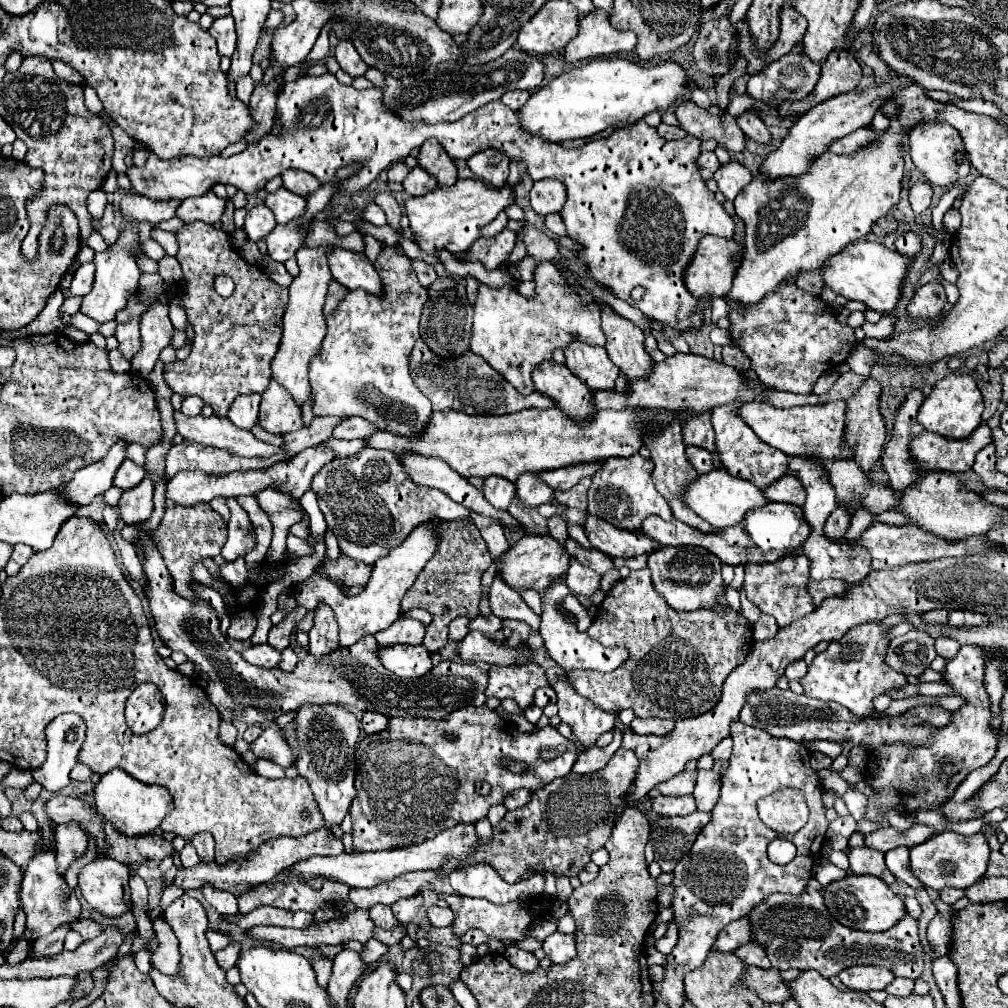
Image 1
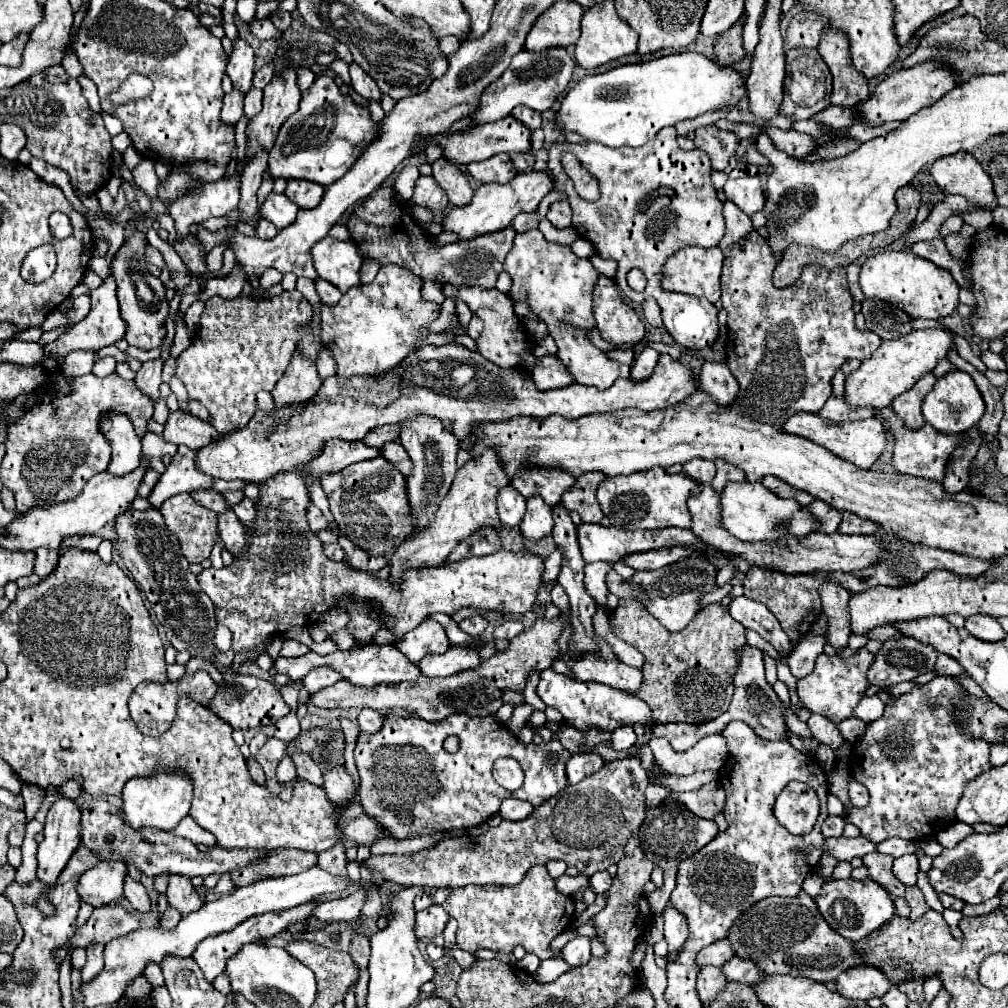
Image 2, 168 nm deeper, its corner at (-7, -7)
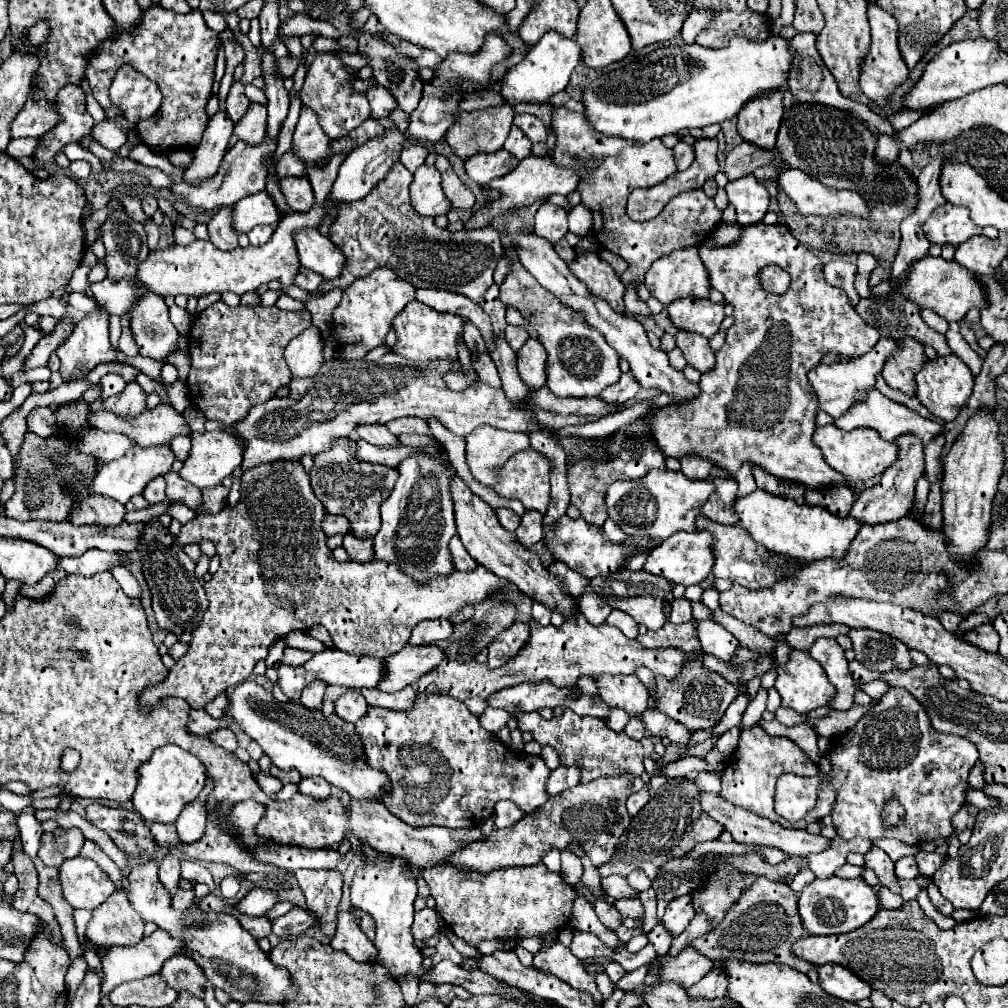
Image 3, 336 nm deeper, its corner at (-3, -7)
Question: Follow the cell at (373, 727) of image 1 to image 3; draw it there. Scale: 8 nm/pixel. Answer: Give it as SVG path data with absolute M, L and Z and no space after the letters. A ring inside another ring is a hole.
M350 690L344 696L340 696L334 702L334 706L336 706L336 714L350 724L356 724L358 720L362 720L368 710L364 696L360 692L350 692Z

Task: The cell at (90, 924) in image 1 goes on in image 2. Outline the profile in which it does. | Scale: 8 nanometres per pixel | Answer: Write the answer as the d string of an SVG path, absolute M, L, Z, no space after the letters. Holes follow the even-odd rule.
M94 944L90 948L86 948L88 952L88 962L82 968L82 982L92 980L94 976L98 976L98 972L102 972L102 964L104 964L104 956L102 956L104 946L102 944Z

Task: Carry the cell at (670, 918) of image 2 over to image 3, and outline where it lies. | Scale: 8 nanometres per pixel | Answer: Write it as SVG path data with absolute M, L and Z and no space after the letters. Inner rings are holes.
M680 896L666 906L666 914L662 922L664 928L670 932L670 936L678 936L686 930L692 918L694 918L694 908L690 908L690 896Z

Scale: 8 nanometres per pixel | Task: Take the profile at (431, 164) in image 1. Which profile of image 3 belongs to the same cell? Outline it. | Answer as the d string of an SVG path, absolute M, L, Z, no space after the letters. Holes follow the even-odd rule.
M438 156L436 168L442 174L442 188L444 188L446 198L452 202L452 206L458 208L458 210L470 210L474 206L476 198L470 192L470 188L456 176L456 172L452 170L452 164L448 162L448 158Z

